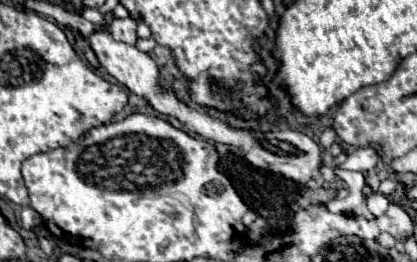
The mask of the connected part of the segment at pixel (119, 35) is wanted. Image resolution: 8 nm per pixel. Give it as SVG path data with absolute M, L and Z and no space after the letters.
M126 17L126 19L114 19L112 25L110 25L110 33L114 39L118 41L124 41L128 45L134 45L136 43L136 21Z

